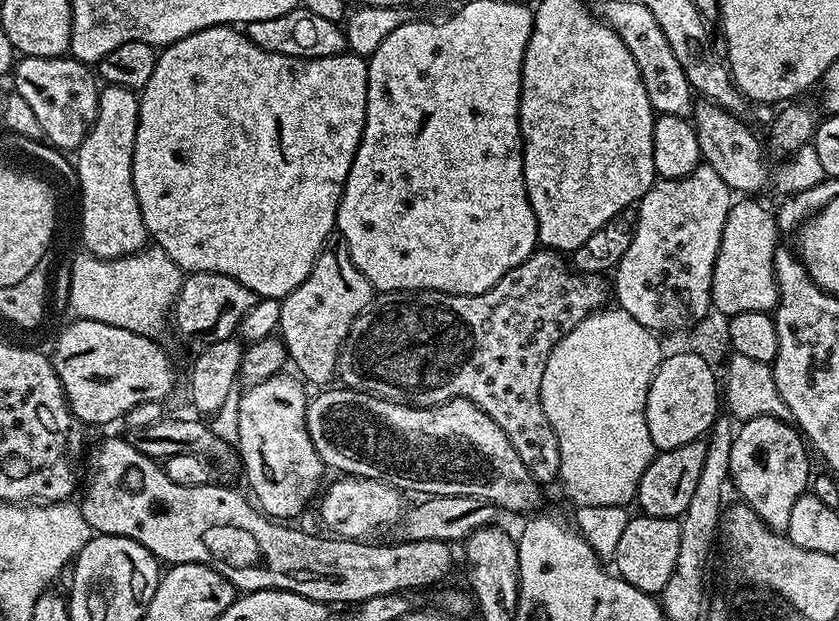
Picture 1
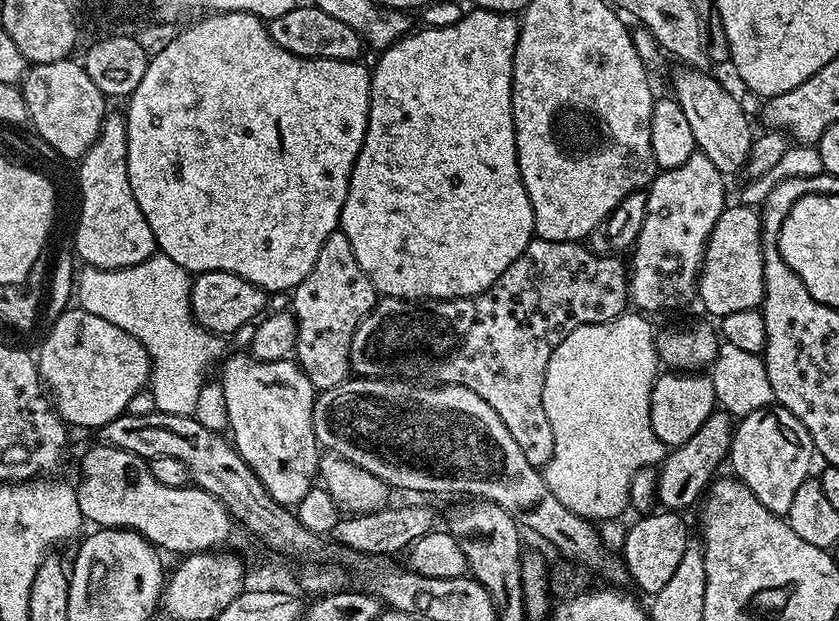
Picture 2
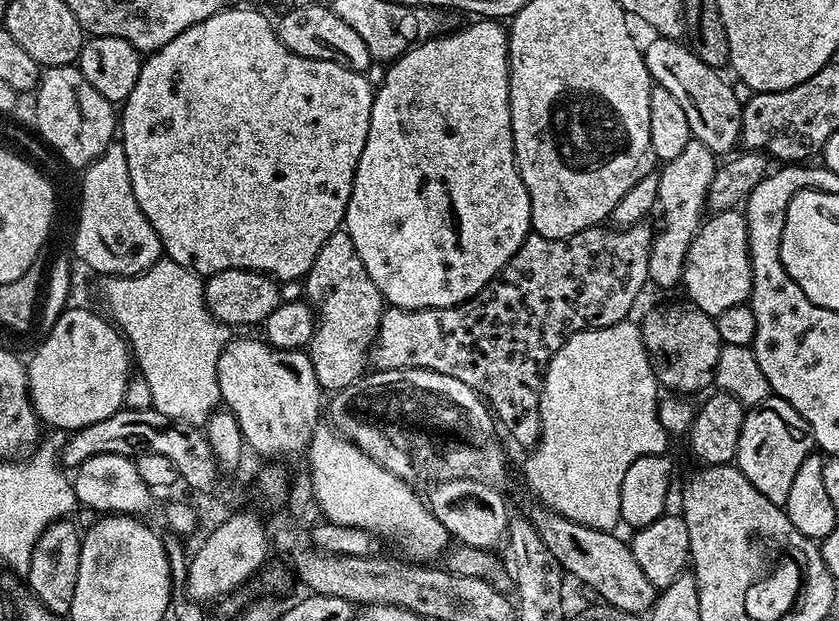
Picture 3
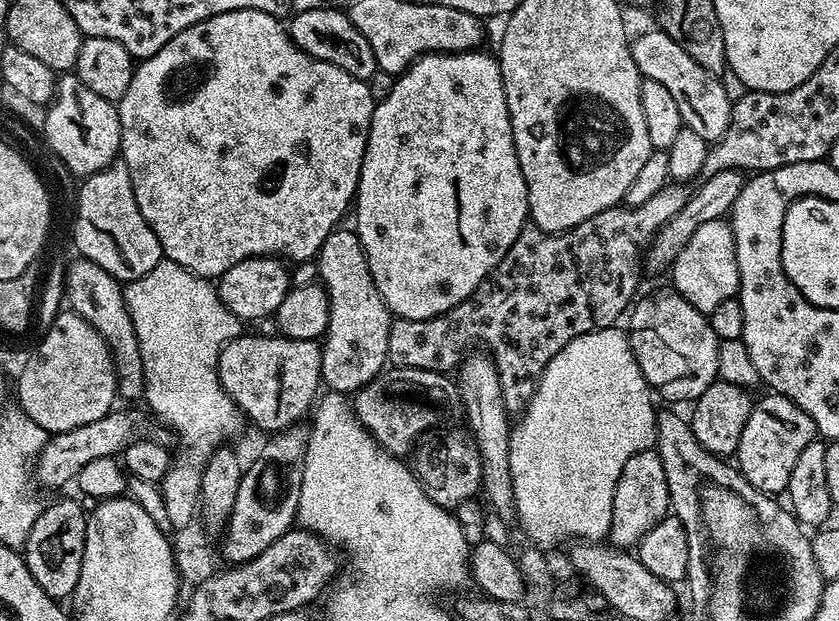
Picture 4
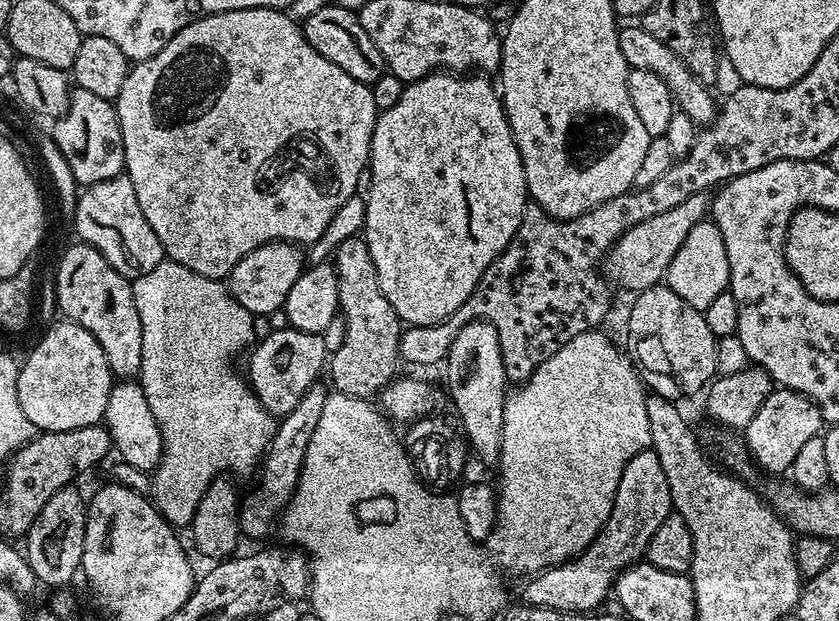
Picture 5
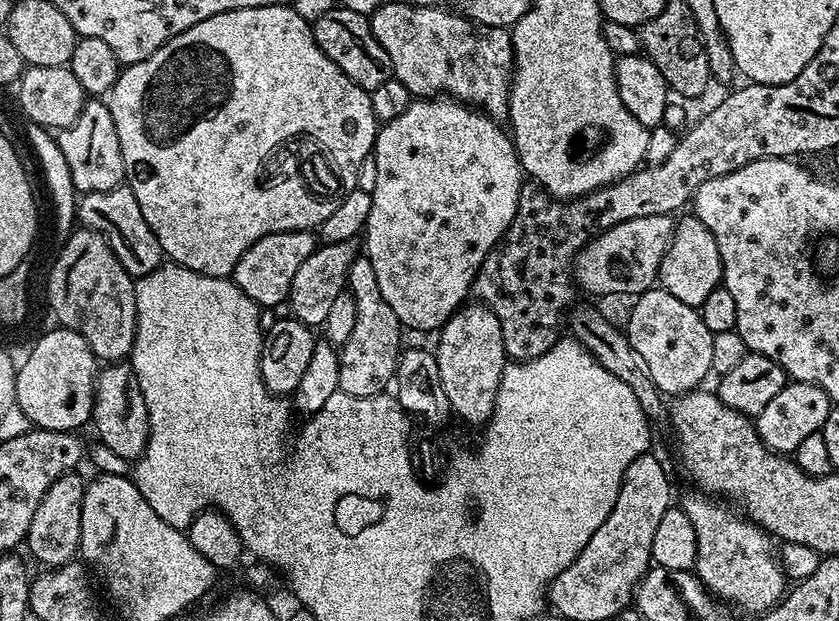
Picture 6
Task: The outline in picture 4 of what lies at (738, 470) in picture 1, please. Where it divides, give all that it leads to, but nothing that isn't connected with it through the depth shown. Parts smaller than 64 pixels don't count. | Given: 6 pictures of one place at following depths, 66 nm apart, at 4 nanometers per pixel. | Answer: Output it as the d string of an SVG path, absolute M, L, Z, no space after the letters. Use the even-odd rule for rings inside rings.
M767 395L753 403L750 418L746 418L746 426L742 426L742 438L734 460L740 473L758 490L784 494L788 491L790 473L794 471L798 457L812 440L817 439L818 433L810 414L790 402L790 398Z

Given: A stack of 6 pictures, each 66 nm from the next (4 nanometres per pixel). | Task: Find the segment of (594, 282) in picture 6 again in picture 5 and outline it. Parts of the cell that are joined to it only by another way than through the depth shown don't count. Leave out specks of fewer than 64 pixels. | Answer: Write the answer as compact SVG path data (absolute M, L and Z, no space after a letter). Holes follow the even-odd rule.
M699 192L698 194L690 194L690 198L684 199L678 206L674 206L674 210L662 210L662 214L654 214L654 218L646 218L646 222L640 222L638 226L626 230L626 234L622 234L612 243L612 249L608 251L602 261L602 272L609 285L625 292L635 293L659 285L668 275L668 267L674 254L678 254L682 242L686 242L686 234L690 234L690 230L694 230L694 226L698 226L698 222L705 219L709 212L709 193Z

